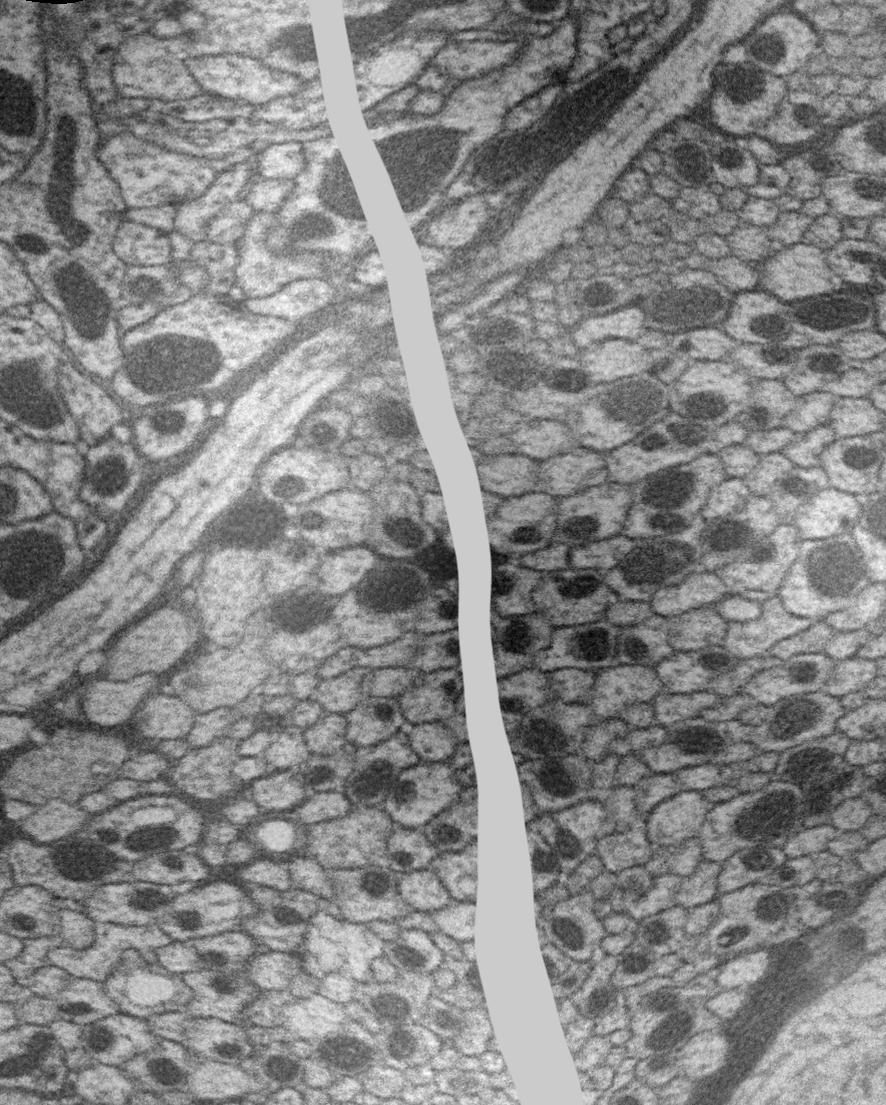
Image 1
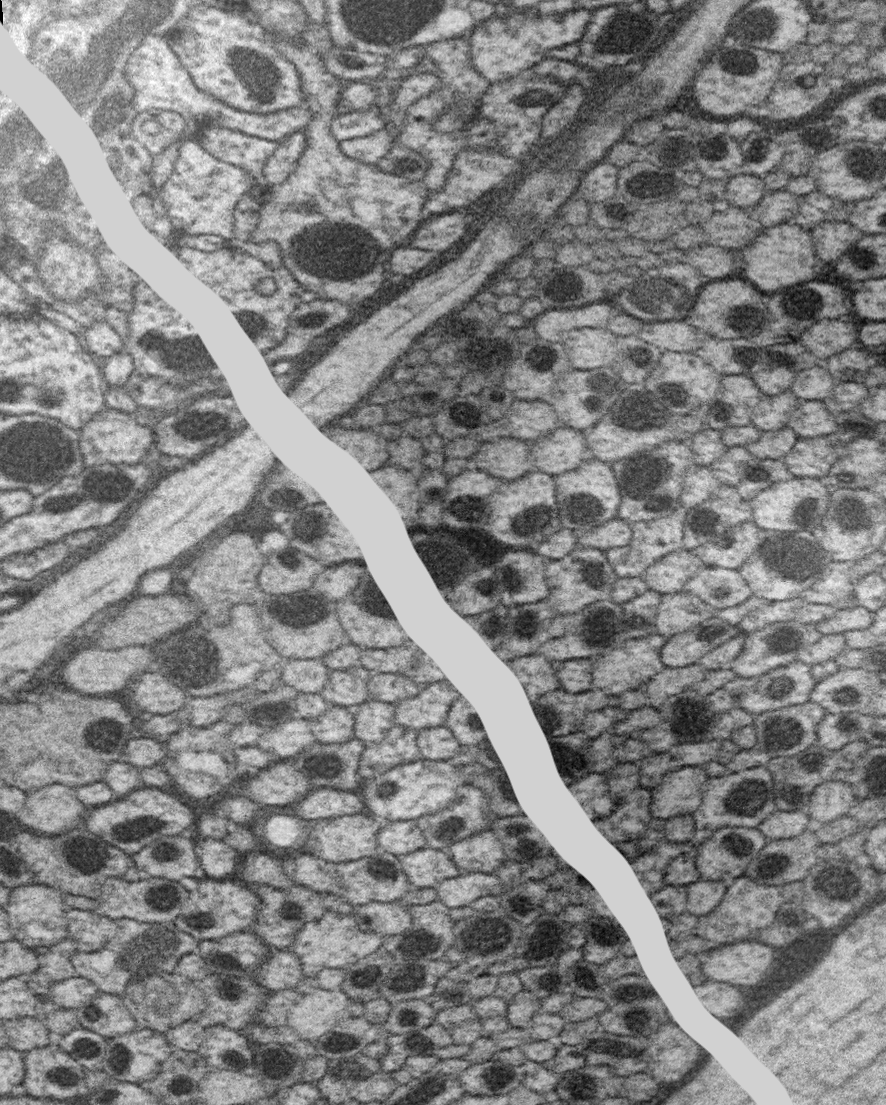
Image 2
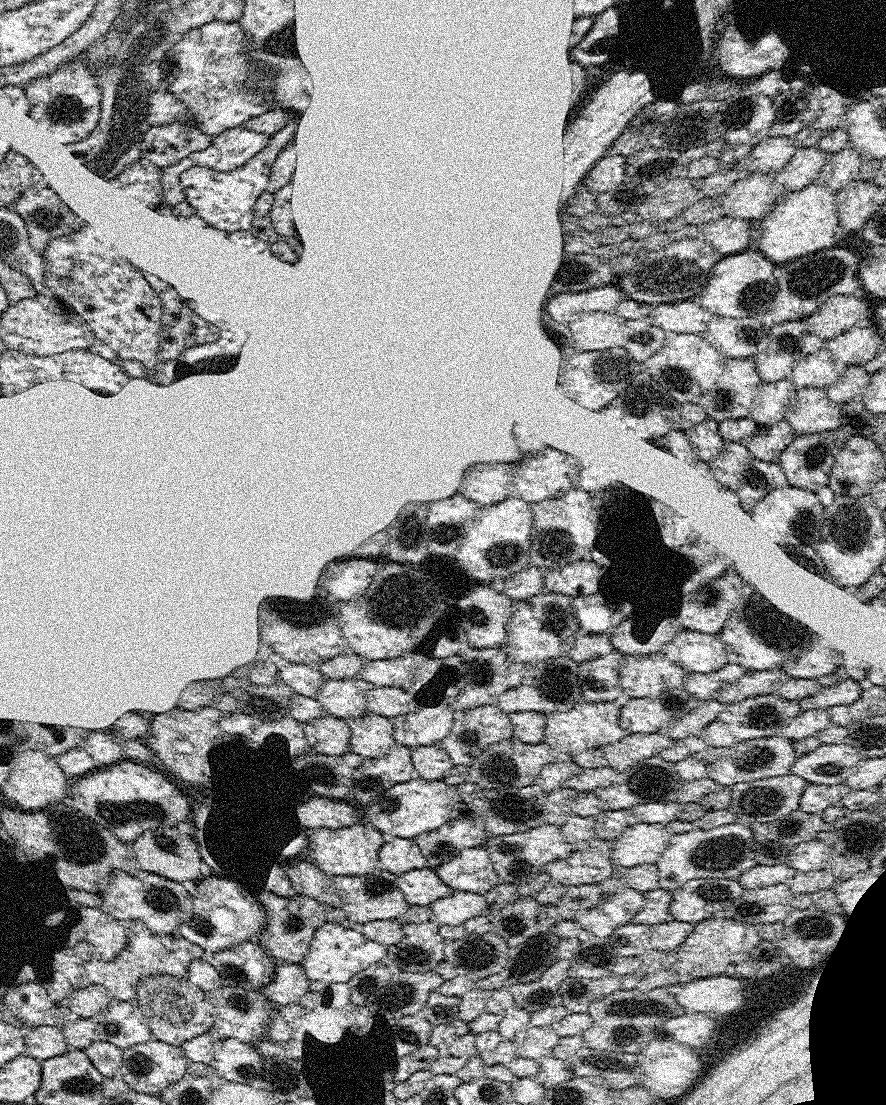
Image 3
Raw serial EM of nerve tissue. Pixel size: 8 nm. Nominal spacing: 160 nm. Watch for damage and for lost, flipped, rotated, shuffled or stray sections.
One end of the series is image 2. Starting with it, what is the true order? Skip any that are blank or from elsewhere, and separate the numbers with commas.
2, 3, 1

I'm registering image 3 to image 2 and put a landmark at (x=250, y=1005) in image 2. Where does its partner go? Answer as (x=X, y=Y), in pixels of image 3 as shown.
(x=260, y=1019)

